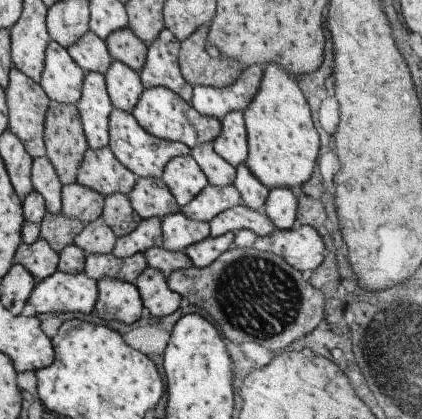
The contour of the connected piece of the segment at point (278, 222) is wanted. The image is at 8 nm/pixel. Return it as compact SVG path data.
M276 187L270 190L262 212L266 213L275 228L291 229L297 219L298 199L295 189L290 187Z

